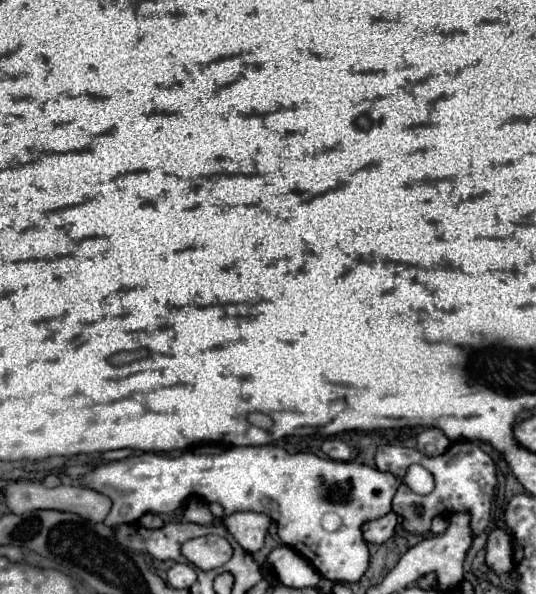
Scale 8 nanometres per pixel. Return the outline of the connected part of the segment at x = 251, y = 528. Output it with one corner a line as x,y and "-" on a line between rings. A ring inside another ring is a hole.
244,511
244,513
232,513
230,517
222,519
222,525
226,527
226,531
248,551
254,553
264,545
264,537
270,529
272,519
264,513
252,513
252,511

